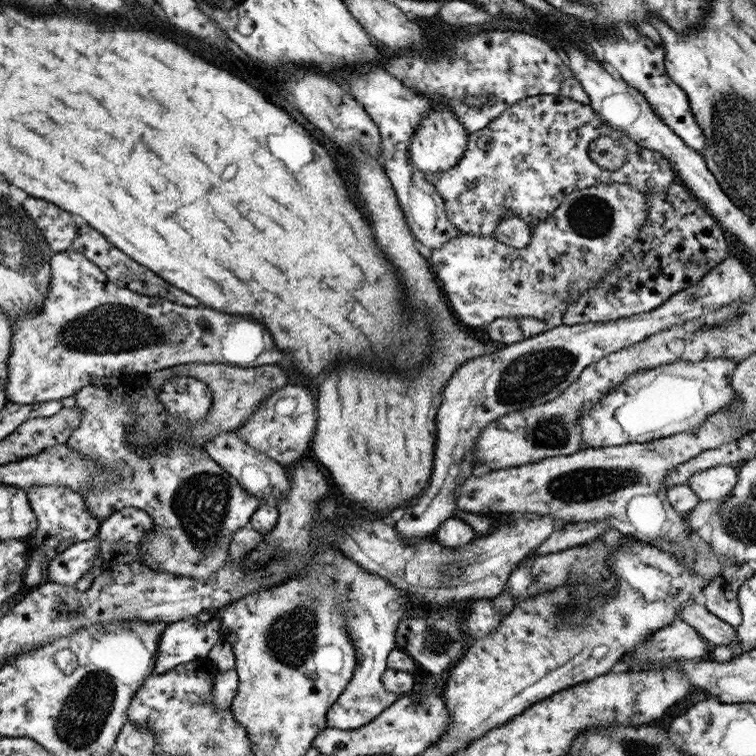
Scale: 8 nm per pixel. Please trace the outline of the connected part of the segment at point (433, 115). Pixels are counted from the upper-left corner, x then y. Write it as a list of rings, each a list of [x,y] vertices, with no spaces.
[[[417,90],[415,92],[421,97],[426,97],[433,104],[433,108],[431,108],[429,114],[425,114],[423,118],[421,118],[420,125],[416,127],[416,133],[412,135],[412,141],[408,144],[410,161],[422,172],[422,174],[446,173],[450,168],[457,166],[458,162],[462,159],[462,156],[464,156],[468,146],[469,134],[466,133],[464,123],[460,121],[457,114],[454,114],[452,107],[443,100],[443,98],[429,98],[426,94],[419,94]]]

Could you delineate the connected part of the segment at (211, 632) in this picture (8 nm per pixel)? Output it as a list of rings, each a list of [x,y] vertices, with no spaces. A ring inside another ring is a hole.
[[[210,609],[188,619],[171,623],[164,630],[164,634],[160,634],[162,640],[160,640],[160,646],[158,646],[158,656],[156,656],[153,674],[165,674],[176,666],[207,657],[210,650],[222,641],[221,630],[220,611]]]

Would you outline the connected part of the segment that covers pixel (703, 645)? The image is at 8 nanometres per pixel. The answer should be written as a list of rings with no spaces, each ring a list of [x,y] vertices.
[[[679,619],[672,621],[672,625],[658,630],[648,642],[624,653],[612,672],[626,673],[626,669],[630,667],[648,665],[648,662],[660,662],[665,659],[698,659],[706,652],[708,652],[708,642],[704,641],[690,624]]]

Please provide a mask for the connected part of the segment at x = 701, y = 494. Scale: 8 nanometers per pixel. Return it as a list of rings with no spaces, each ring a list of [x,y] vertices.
[[[720,465],[696,471],[689,476],[687,485],[700,501],[717,501],[730,496],[737,481],[737,466]]]

